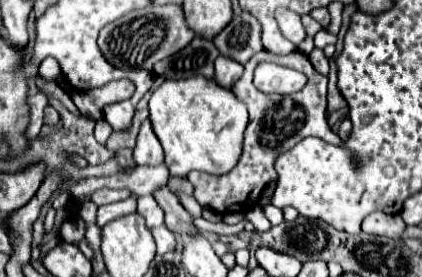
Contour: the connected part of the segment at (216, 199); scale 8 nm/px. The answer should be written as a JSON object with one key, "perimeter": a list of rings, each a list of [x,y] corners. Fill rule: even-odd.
{"perimeter":[[[268,50],[256,52],[246,62],[246,70],[244,70],[242,78],[232,86],[232,92],[236,94],[238,100],[242,100],[248,106],[248,112],[250,112],[250,122],[248,122],[246,134],[244,134],[244,148],[242,148],[240,162],[224,176],[212,176],[206,172],[190,172],[190,176],[188,176],[190,184],[194,186],[194,196],[196,196],[198,204],[212,208],[220,214],[240,212],[258,202],[262,190],[270,182],[276,182],[276,178],[278,178],[276,170],[274,170],[276,152],[286,152],[308,136],[318,136],[318,138],[326,140],[328,144],[336,144],[336,146],[342,144],[340,136],[334,134],[326,122],[326,76],[318,74],[314,70],[314,66],[310,64],[308,56],[302,54],[300,50],[294,50],[286,56],[276,56]],[[258,62],[276,62],[276,64],[284,64],[294,70],[300,70],[308,78],[308,84],[300,92],[294,92],[288,96],[264,94],[258,88],[254,88],[254,84],[252,84],[252,72]]]}

